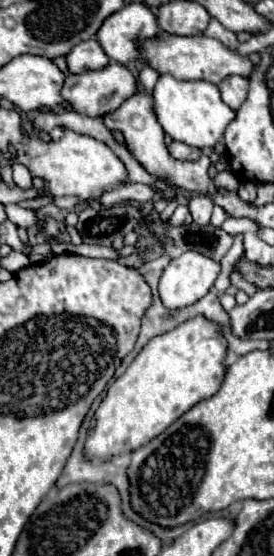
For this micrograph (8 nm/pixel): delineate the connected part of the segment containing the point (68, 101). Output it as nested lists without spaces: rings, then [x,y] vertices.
[[[111,61],[107,67],[97,69],[97,71],[87,71],[81,75],[65,75],[65,83],[61,87],[61,99],[63,105],[69,105],[73,111],[89,117],[105,117],[107,113],[115,111],[127,97],[135,93],[137,79],[133,73],[121,65]]]

